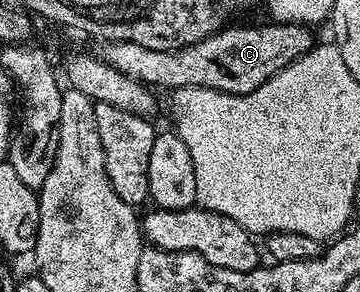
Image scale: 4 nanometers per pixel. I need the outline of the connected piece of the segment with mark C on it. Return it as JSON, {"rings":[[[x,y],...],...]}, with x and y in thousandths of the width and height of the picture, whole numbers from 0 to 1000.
{"rings":[[[747,72],[744,89],[650,89],[639,103],[608,99],[578,130],[542,144],[528,158],[508,158],[503,171],[419,171],[394,164],[389,151],[358,144],[289,144],[283,199],[303,212],[328,247],[356,267],[408,288],[414,298],[467,295],[558,295],[631,322],[692,322],[706,301],[728,301],[764,253],[792,240],[806,216],[828,205],[864,171],[872,154],[869,106],[853,89],[831,89],[814,75]]]}

